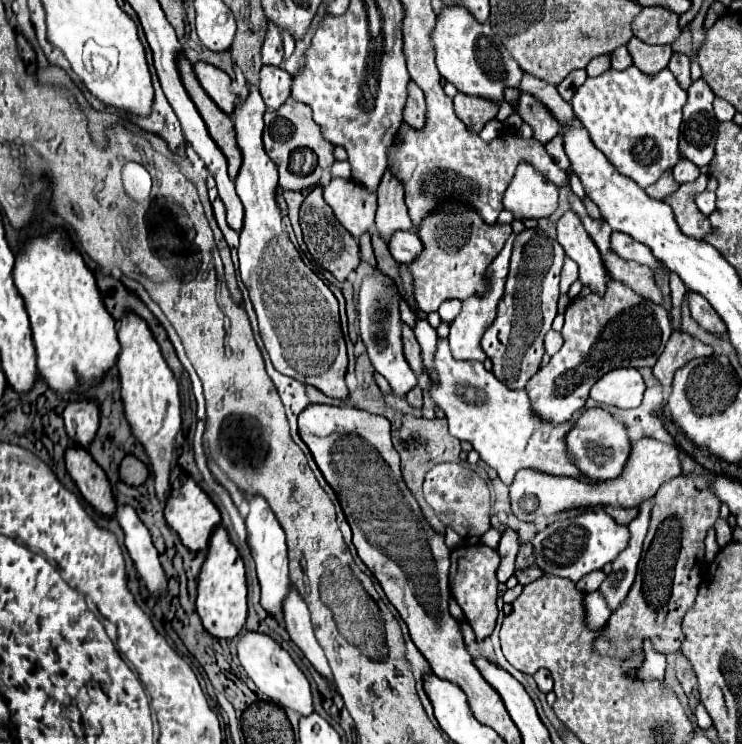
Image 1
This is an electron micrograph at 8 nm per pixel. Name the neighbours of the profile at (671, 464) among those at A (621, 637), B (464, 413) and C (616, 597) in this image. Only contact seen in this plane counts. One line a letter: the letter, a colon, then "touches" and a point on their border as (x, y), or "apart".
A: touches (665, 482)
B: touches (547, 472)
C: touches (644, 500)

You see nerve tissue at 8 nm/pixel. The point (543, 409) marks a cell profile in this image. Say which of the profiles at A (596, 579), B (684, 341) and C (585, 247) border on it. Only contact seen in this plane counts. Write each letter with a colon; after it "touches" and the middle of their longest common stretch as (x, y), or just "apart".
A: apart
B: touches (664, 348)
C: touches (605, 290)

